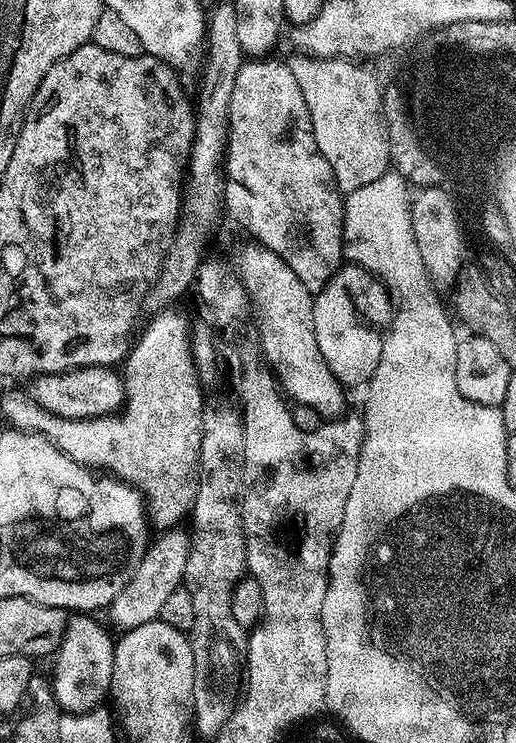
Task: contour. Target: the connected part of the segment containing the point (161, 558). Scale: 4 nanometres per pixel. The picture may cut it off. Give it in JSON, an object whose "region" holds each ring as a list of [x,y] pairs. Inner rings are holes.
{"region":[[[177,526],[161,531],[157,536],[160,537],[157,540],[155,537],[149,543],[148,552],[142,558],[134,578],[130,578],[122,594],[118,594],[118,598],[114,598],[114,602],[106,609],[106,615],[112,619],[113,629],[127,630],[134,626],[146,626],[146,622],[151,620],[159,620],[166,598],[170,598],[170,594],[183,585],[188,555],[192,549],[189,533]]]}

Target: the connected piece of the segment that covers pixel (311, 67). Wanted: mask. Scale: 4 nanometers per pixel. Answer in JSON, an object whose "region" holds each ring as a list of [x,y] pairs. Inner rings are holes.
{"region":[[[296,54],[290,63],[298,90],[302,90],[302,98],[306,98],[314,142],[318,142],[322,158],[330,162],[337,188],[347,194],[366,186],[373,176],[380,175],[382,168],[376,165],[379,154],[364,148],[384,150],[388,147],[383,105],[377,99],[375,80],[368,76],[366,67],[343,58],[318,60],[315,56]]]}

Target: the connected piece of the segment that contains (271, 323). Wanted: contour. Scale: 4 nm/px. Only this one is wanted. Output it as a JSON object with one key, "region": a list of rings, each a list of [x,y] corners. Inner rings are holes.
{"region":[[[247,242],[236,256],[235,271],[248,289],[251,303],[260,311],[260,340],[258,347],[262,360],[276,377],[283,395],[289,401],[297,400],[304,408],[313,408],[323,418],[339,418],[345,415],[345,385],[339,384],[330,374],[322,354],[318,350],[318,338],[314,338],[313,293],[264,244]]]}

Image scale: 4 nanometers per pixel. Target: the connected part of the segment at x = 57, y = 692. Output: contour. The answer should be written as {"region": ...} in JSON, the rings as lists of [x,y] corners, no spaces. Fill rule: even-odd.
{"region":[[[88,614],[73,615],[68,621],[60,647],[54,653],[56,665],[50,671],[52,695],[56,697],[56,705],[65,713],[89,712],[109,699],[116,645],[114,636],[111,636],[113,633],[105,628]]]}

